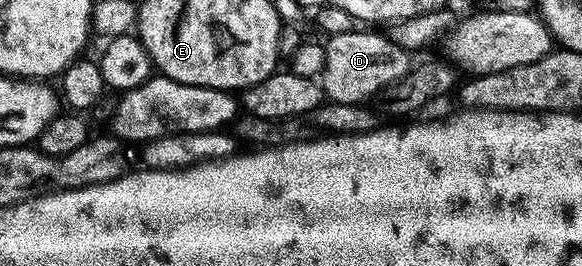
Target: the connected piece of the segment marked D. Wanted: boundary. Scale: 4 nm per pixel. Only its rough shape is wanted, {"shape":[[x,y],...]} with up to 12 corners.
{"shape":[[383,31],[329,35],[319,82],[364,104],[414,67]]}

